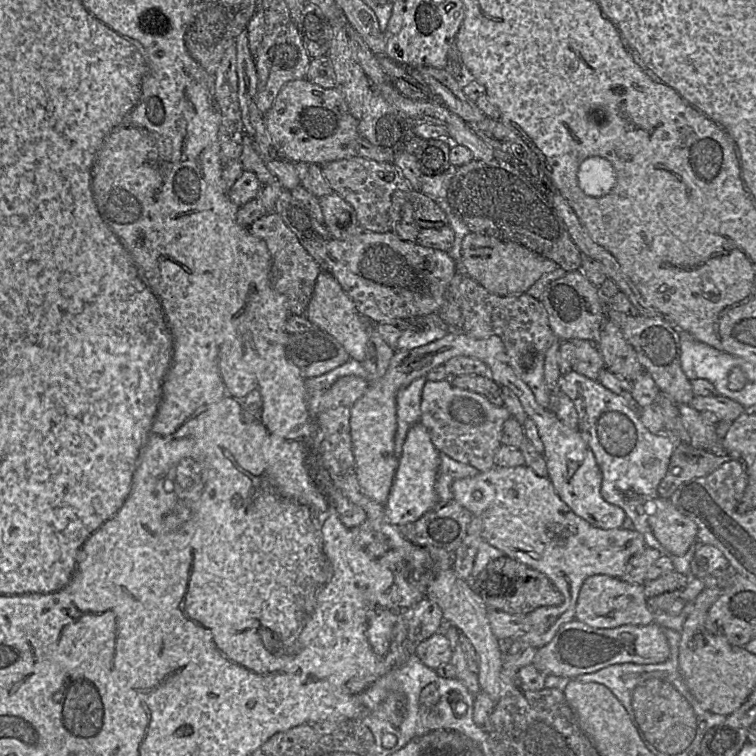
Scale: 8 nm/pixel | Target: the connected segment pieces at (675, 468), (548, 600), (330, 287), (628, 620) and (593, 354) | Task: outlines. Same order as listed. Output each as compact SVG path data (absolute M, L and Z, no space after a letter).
M676 442L667 472L658 485L658 495L668 499L684 482L707 476L731 459L743 458L725 452L712 453L689 443Z
M505 555L490 561L470 583L489 609L509 614L529 614L539 607L563 602L562 594L545 574Z
M321 271L318 275L305 316L318 329L333 336L344 347L351 359L358 362L364 361L369 329L374 323L359 314L352 299L344 292L339 282L330 272Z
M597 574L587 577L579 591L575 618L593 628L615 628L621 625L648 625L655 621L646 604L643 584L631 584L620 578Z
M572 339L567 341L571 341L573 344L572 370L589 379L598 380L598 376L604 368L604 362L597 345L587 340Z

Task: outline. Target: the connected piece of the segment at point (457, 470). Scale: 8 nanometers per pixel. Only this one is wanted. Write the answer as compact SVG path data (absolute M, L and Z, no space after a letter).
M439 453L439 467L435 482L438 501L453 499L452 483L455 480L472 477L478 473L479 471L476 468Z

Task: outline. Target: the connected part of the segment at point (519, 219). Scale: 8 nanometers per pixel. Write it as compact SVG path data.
M492 159L457 167L446 201L471 232L522 245L554 261L566 272L581 269L583 255L571 239L551 199L510 163Z

